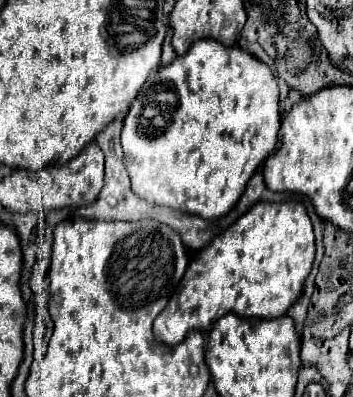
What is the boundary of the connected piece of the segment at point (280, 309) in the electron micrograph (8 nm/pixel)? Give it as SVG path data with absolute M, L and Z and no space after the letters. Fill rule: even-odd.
M258 202L188 264L174 298L154 320L154 336L162 344L176 346L190 330L208 332L224 314L242 318L286 314L302 294L314 264L314 252L312 222L302 204Z

